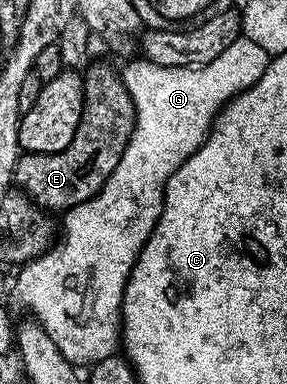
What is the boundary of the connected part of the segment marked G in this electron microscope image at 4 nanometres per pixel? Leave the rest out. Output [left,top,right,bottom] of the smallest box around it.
[17,38,271,366]

